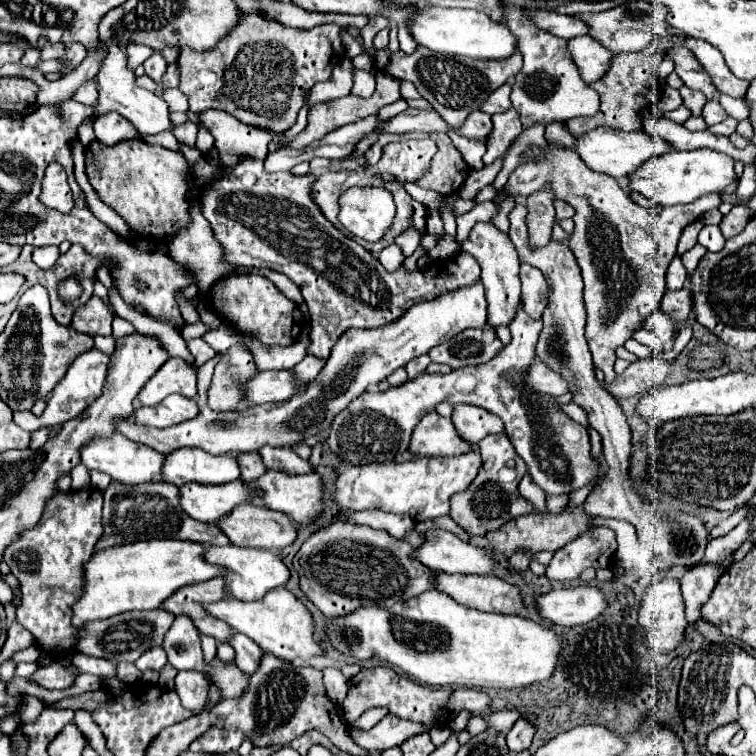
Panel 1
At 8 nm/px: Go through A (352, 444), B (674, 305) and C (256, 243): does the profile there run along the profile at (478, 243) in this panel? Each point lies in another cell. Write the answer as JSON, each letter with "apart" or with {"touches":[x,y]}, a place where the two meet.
{"A":{"touches":[515,316]},"B":"apart","C":{"touches":[477,262]}}

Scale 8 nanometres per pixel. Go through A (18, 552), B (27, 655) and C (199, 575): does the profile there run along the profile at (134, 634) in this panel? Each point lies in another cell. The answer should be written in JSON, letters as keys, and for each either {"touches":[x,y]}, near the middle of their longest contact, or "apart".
{"A":{"touches":[76,640]},"B":"apart","C":{"touches":[119,614]}}

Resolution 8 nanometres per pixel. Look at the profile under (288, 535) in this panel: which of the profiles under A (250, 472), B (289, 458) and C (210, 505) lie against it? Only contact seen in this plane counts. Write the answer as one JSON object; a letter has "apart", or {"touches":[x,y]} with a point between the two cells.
{"A":"apart","B":"apart","C":{"touches":[233,508]}}

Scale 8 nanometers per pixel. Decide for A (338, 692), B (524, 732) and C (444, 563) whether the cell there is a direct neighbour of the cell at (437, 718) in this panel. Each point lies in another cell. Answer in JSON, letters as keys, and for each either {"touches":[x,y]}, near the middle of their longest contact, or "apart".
{"A":{"touches":[346,693]},"B":"apart","C":"apart"}

